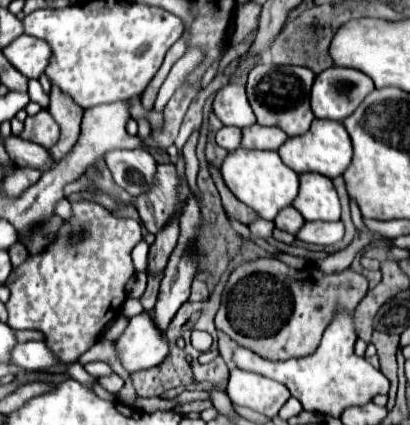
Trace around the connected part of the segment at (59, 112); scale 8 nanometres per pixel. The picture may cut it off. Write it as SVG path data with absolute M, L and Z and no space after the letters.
M52 85L48 111L60 123L60 129L62 129L60 143L56 143L56 147L52 147L50 151L54 155L58 155L58 159L62 159L70 153L70 149L76 145L76 141L80 137L80 121L82 121L84 109L80 105L76 105L68 95L64 95L64 91L60 91L58 85Z

